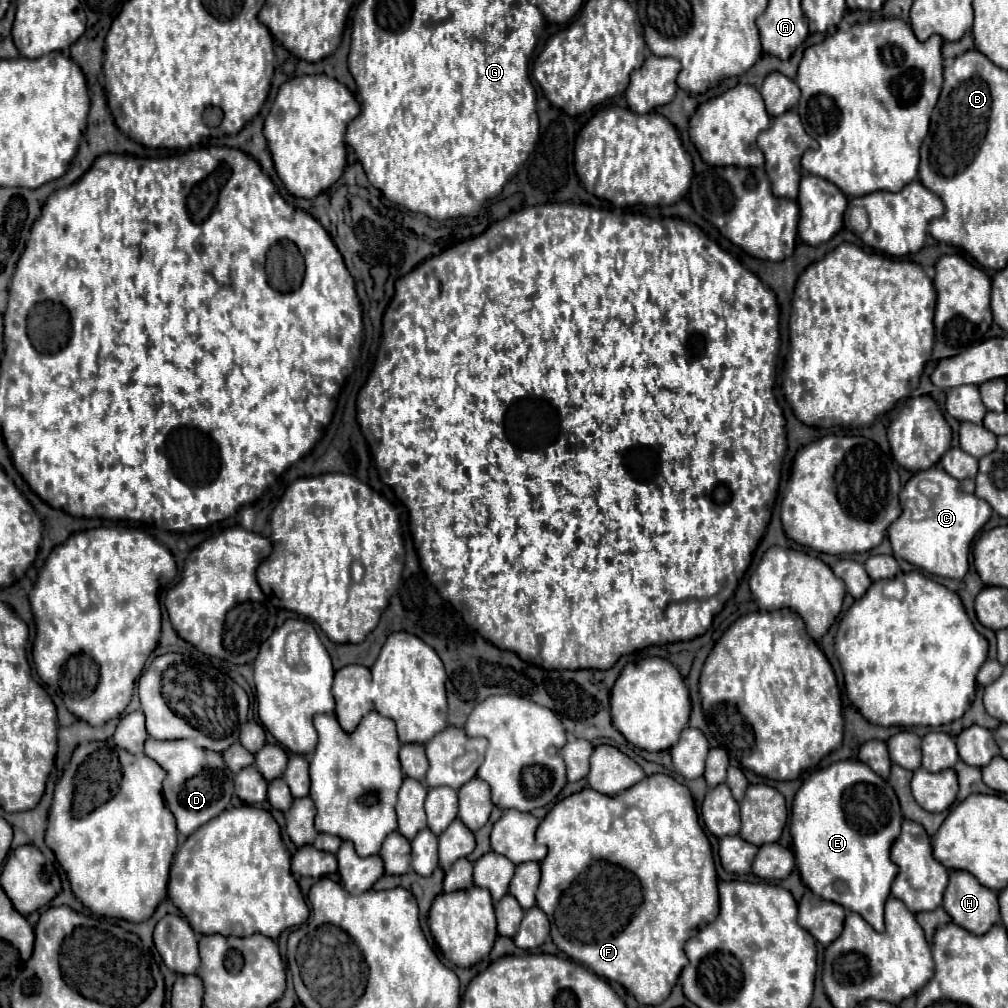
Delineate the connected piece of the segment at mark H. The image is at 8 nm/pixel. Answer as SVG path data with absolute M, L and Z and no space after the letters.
M951 871L943 909L951 915L953 923L959 923L959 927L973 935L987 933L999 921L997 893L983 887L967 871Z

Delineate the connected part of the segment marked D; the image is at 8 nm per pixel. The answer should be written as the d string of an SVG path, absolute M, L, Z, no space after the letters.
M147 739L145 755L167 771L167 779L163 781L163 797L177 821L177 831L181 835L185 837L191 835L203 823L211 821L215 815L227 809L233 797L233 773L229 771L219 753L205 751L197 747L191 739L179 739L179 741Z

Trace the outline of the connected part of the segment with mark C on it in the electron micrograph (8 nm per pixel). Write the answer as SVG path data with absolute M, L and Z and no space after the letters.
M939 465L919 471L913 475L911 481L905 483L903 491L901 491L901 515L895 523L891 523L889 527L889 541L893 547L893 555L905 559L907 563L931 573L931 575L939 575L939 577L947 577L947 579L963 579L967 569L969 569L969 551L971 551L971 543L975 539L975 535L981 531L981 527L989 521L991 517L991 507L969 493L961 491L961 483L957 479L953 479L951 475L947 475Z

